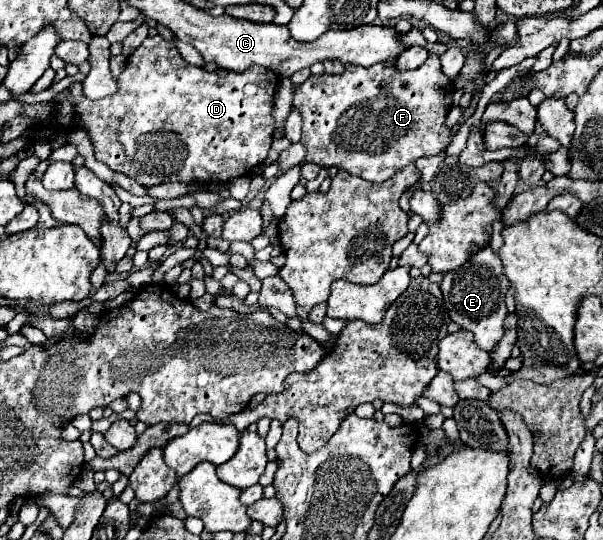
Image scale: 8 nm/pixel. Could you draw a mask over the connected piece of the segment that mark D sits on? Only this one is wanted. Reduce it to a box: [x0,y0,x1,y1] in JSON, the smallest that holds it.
[21,35,277,187]

